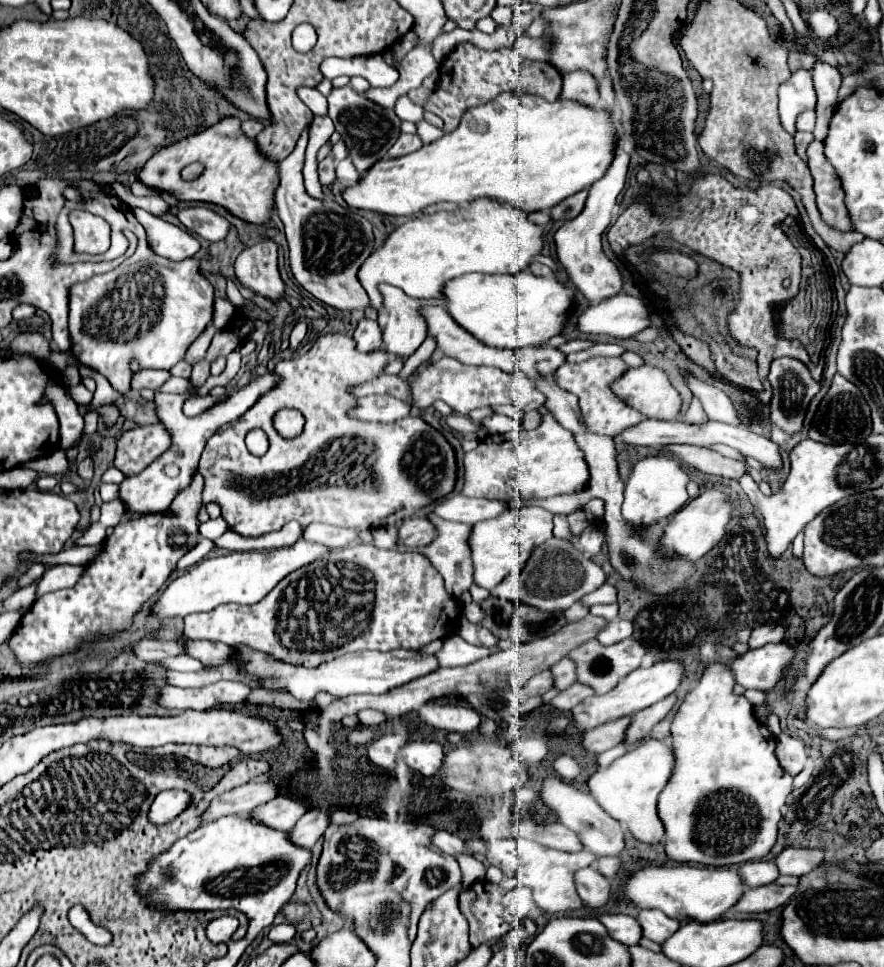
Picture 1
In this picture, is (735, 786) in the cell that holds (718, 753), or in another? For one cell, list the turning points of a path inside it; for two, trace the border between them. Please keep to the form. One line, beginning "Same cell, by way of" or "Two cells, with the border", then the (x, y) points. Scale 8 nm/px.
Same cell, by way of (723, 770)

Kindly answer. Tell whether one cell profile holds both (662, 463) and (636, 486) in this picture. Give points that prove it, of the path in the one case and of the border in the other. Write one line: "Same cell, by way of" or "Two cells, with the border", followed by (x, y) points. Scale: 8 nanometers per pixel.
Same cell, by way of (649, 473)

